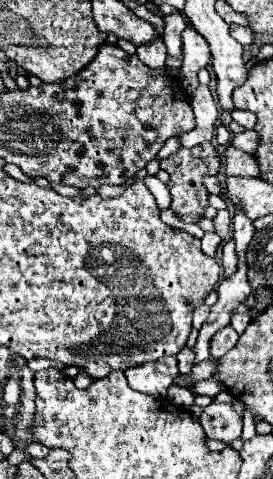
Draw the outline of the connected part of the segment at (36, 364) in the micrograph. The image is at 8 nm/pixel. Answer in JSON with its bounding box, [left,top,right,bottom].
[28,359,68,371]

